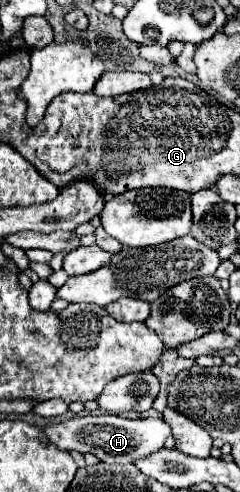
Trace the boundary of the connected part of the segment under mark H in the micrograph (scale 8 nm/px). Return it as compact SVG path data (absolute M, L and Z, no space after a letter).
M115 413L107 415L85 415L75 417L65 423L55 423L43 427L51 443L65 451L93 453L103 463L135 463L141 457L147 457L165 447L165 441L171 437L171 427L163 417L145 417L145 419L125 419Z

